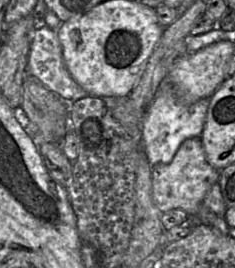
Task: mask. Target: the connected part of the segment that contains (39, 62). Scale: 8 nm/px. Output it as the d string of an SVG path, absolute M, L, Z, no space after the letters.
M36 25L32 33L26 74L39 80L68 106L88 96L66 68L56 30L45 25Z

